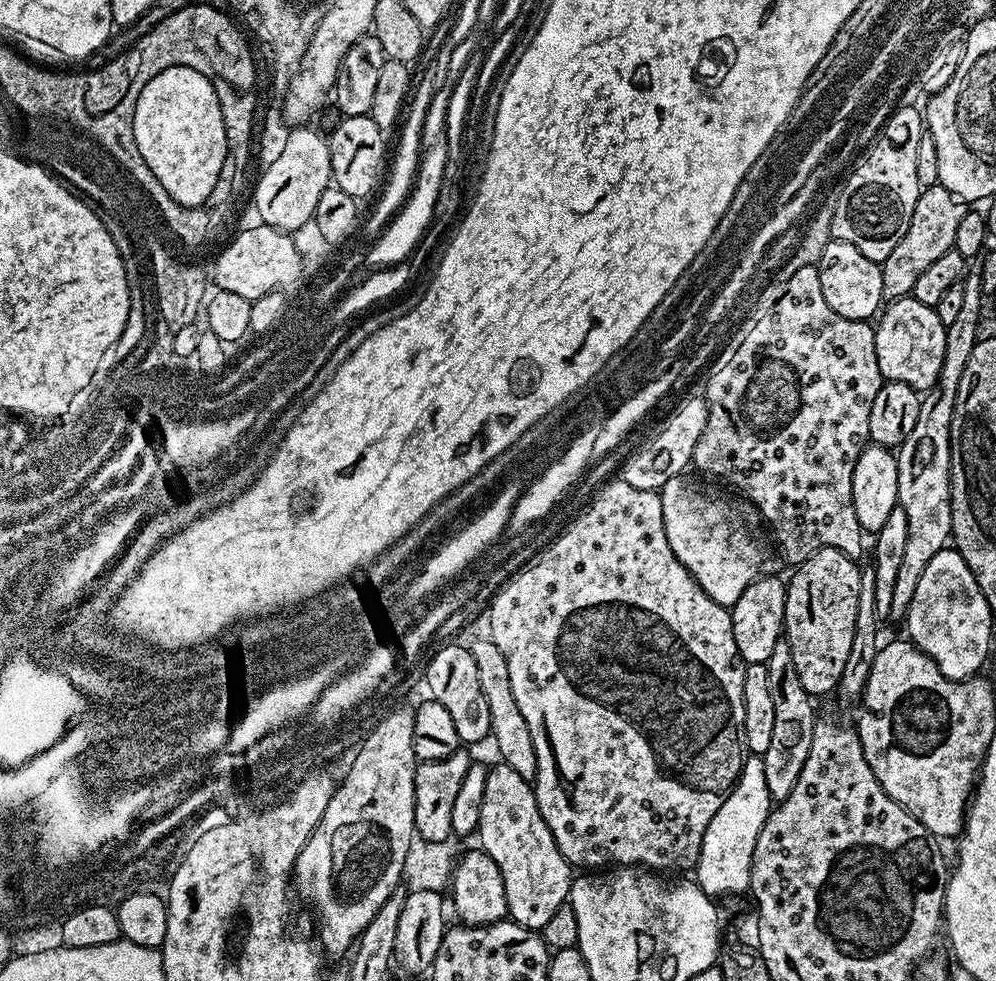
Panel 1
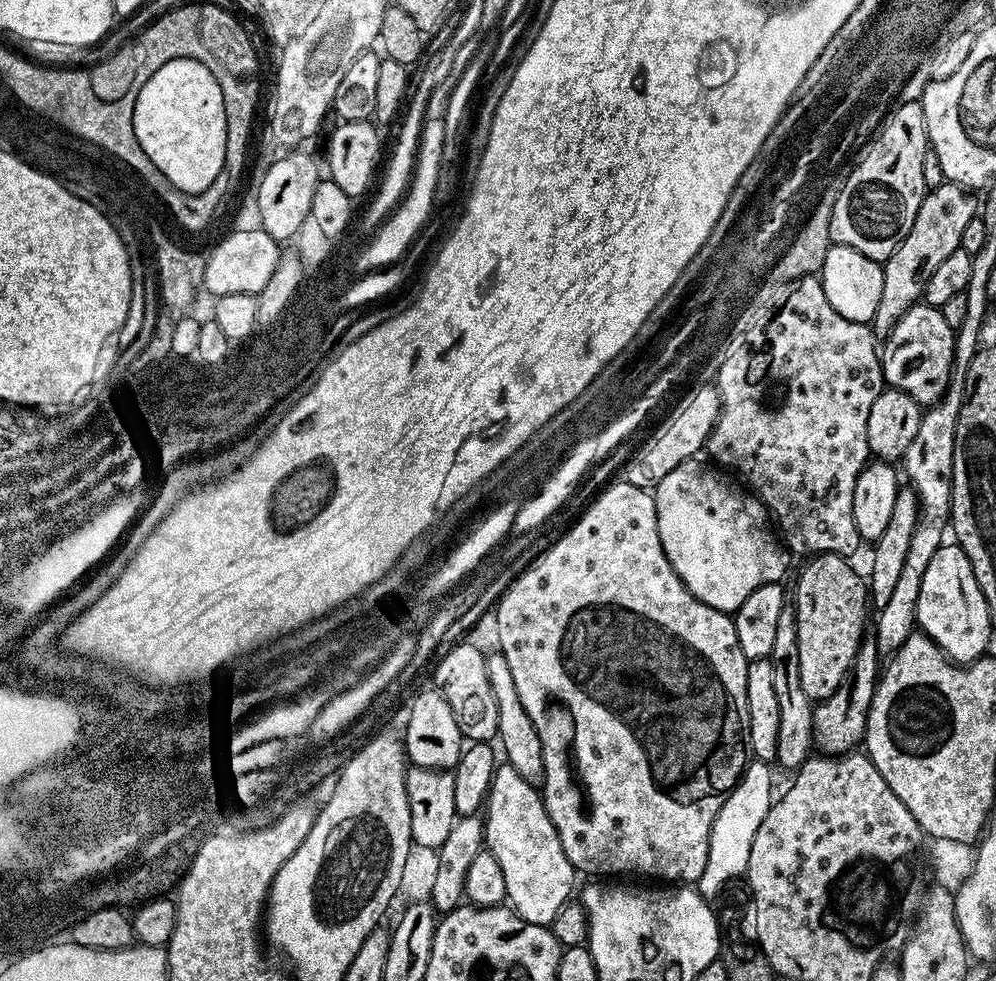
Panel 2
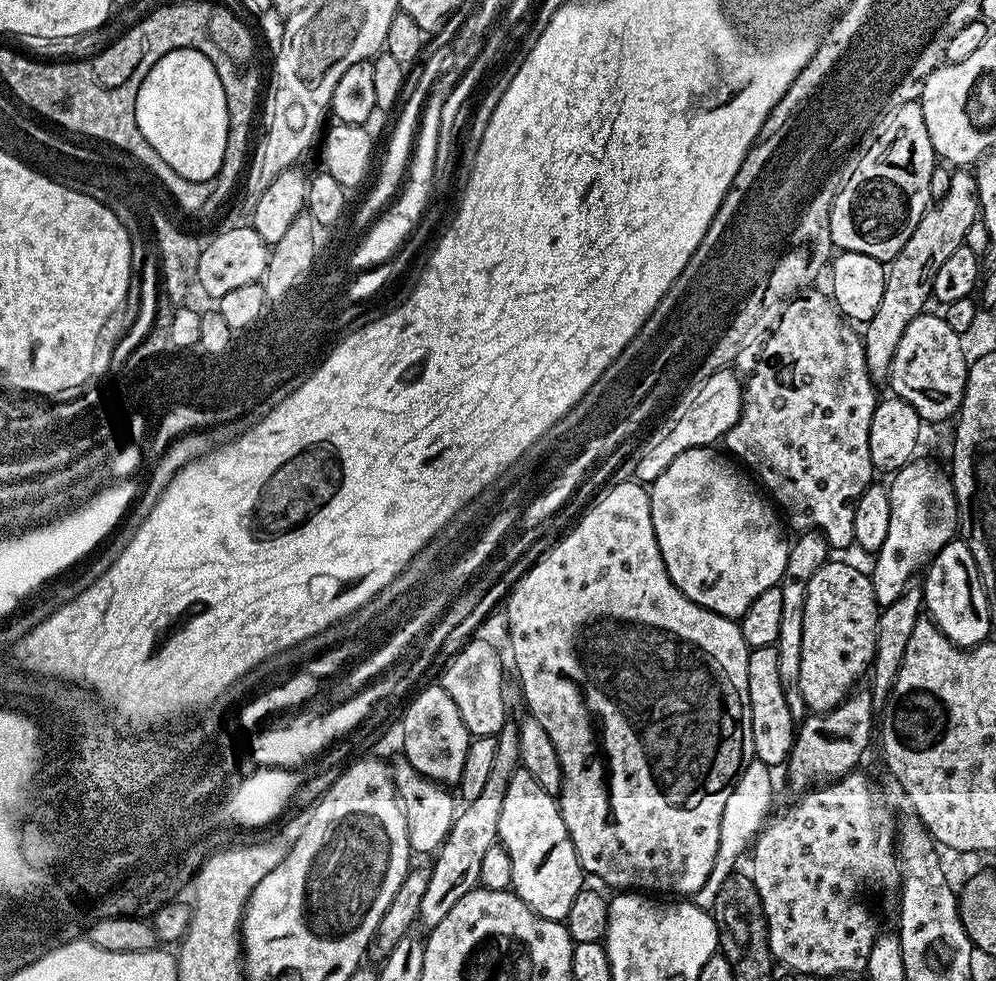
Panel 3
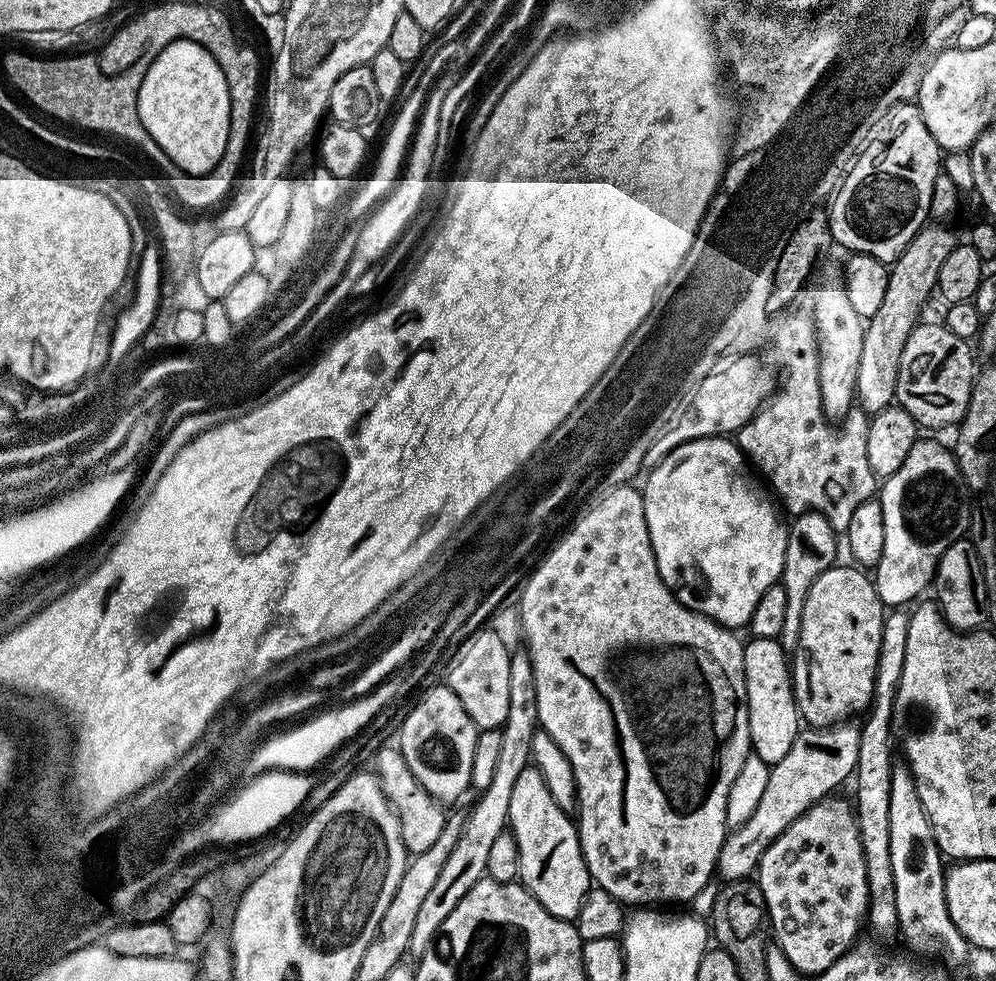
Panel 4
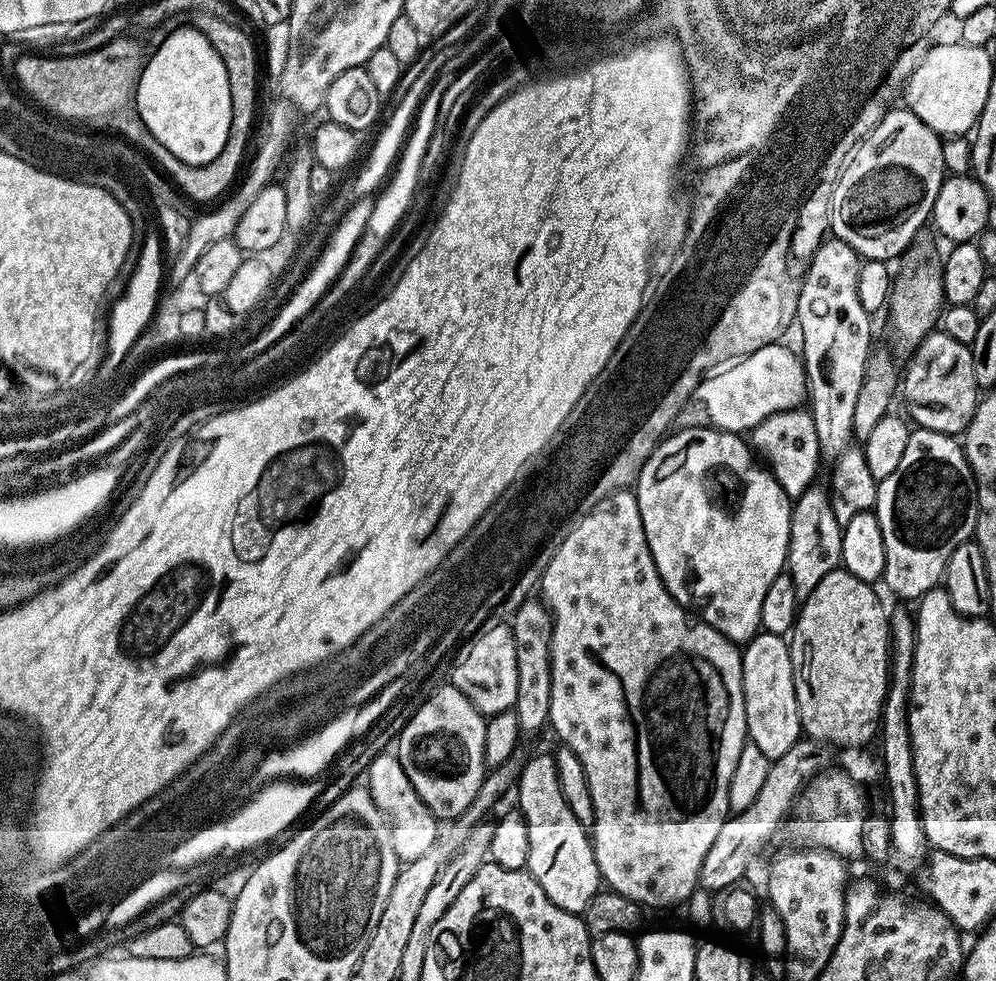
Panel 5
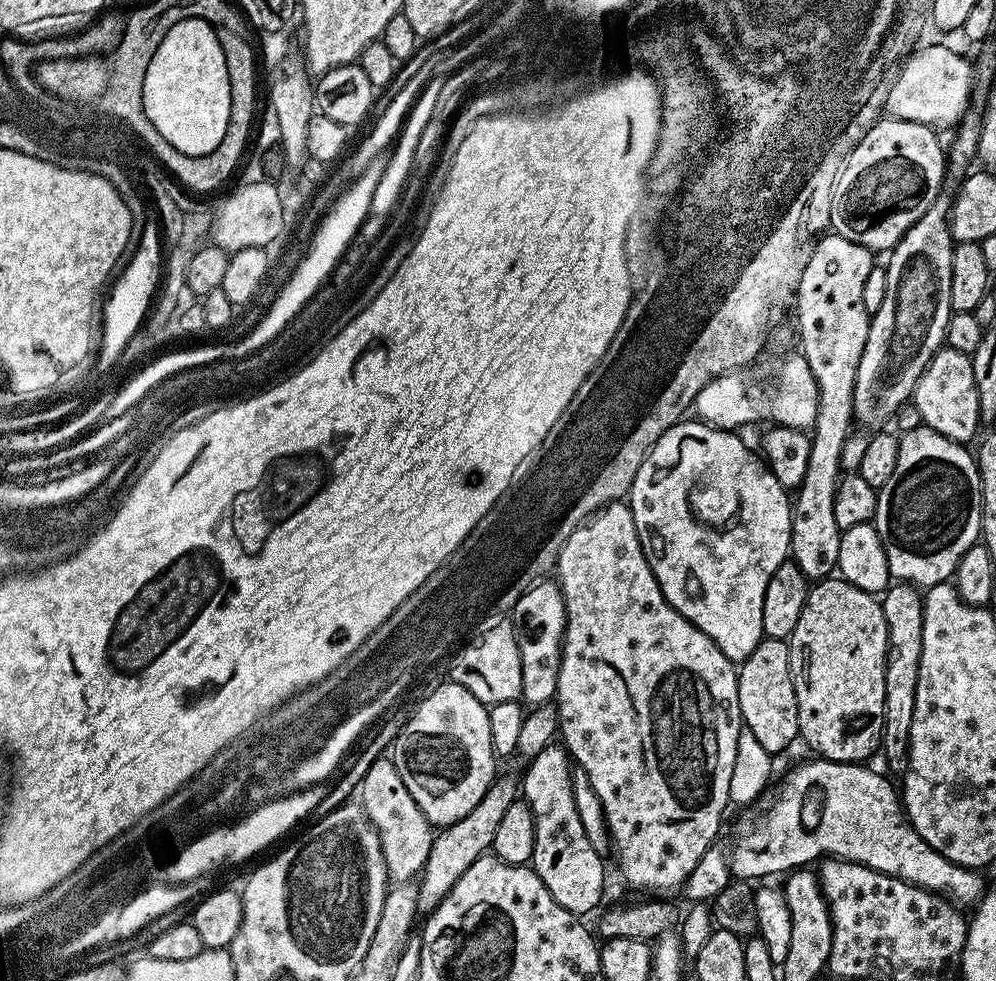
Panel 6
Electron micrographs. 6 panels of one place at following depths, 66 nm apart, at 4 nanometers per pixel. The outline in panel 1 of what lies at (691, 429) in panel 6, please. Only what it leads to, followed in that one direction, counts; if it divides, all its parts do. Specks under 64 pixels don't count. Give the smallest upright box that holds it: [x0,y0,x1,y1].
[659,474,773,606]

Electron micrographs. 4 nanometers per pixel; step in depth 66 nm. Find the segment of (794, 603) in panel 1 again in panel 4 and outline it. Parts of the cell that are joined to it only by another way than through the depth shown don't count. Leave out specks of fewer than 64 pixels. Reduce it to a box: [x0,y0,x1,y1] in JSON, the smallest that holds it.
[790,566,886,728]

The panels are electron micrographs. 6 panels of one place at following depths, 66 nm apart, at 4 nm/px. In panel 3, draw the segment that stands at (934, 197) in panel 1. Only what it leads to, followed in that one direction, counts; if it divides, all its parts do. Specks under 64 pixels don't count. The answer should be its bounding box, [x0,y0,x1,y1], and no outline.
[862,170,979,381]

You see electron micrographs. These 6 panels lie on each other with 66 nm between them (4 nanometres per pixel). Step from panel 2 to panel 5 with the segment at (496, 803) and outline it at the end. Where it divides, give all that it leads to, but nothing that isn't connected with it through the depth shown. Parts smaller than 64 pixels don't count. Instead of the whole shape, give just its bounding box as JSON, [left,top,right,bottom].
[515,755,602,914]

